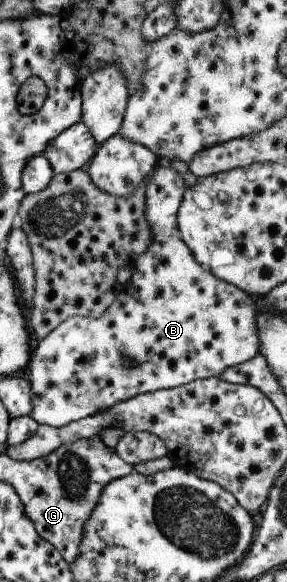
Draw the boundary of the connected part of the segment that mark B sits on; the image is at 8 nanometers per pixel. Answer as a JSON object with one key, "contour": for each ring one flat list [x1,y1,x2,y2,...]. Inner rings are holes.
{"contour":[[160,161,153,167,145,182,143,212,151,232,151,241,147,250,136,257,130,278,126,284,120,285,106,312,97,317,71,316,37,342,26,364,32,404,28,417,36,424,60,428,139,394,218,377,226,368,258,354,254,300,200,266,180,238,176,215,184,189,182,175,168,162],[122,359,131,361,133,365,125,367]]}

